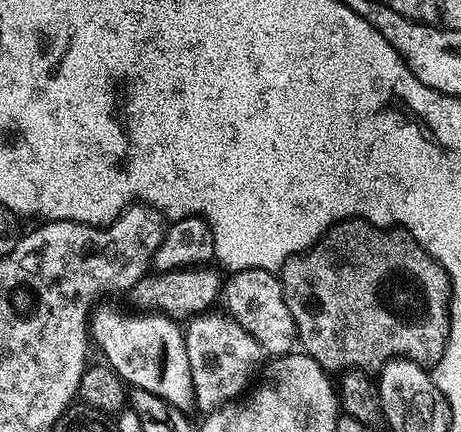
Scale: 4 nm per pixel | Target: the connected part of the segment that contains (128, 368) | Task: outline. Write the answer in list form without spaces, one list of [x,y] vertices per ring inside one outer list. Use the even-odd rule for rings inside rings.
[[[93,308],[90,314],[90,337],[104,352],[103,360],[116,370],[132,389],[150,391],[176,409],[191,410],[196,403],[194,383],[190,375],[190,359],[186,355],[184,329],[171,317],[131,315],[116,309]]]

